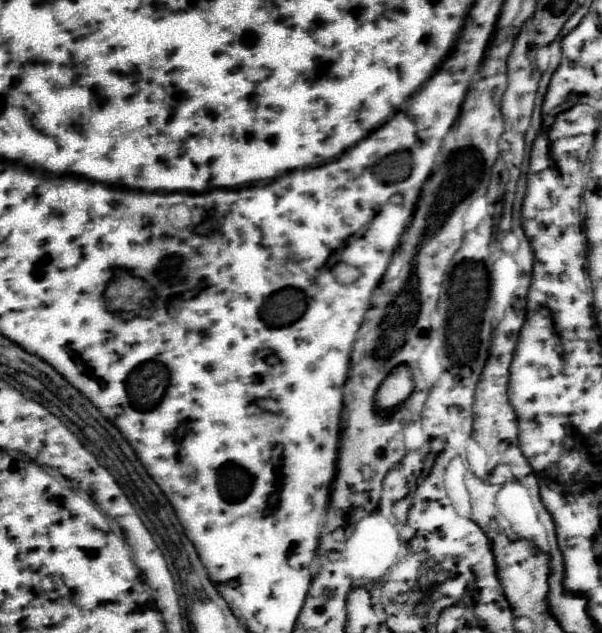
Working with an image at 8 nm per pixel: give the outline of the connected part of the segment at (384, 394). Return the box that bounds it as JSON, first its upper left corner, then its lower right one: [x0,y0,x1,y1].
[378,366,412,410]

